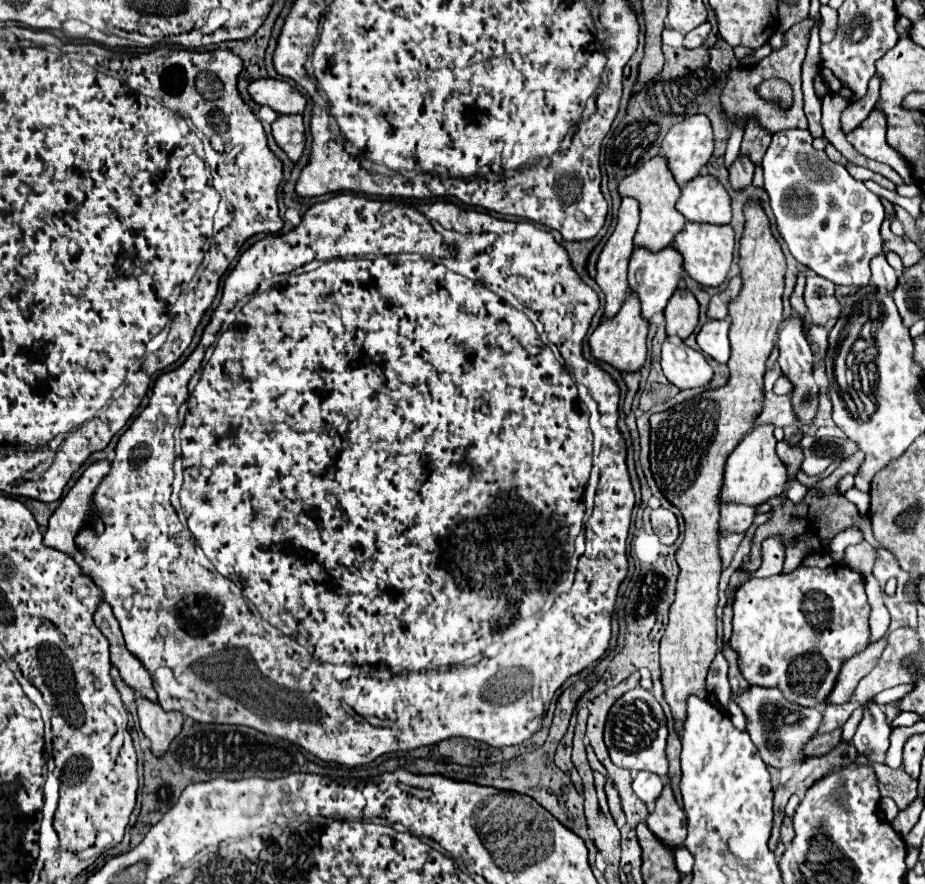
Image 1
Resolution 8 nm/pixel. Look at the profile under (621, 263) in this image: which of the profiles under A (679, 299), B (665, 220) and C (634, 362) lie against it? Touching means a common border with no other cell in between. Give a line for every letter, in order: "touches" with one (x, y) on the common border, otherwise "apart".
A: apart
B: touches (639, 216)
C: touches (618, 310)

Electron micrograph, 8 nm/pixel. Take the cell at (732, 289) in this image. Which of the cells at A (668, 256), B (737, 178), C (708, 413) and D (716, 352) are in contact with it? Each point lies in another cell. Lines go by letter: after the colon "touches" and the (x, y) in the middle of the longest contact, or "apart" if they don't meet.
A: apart
B: apart
C: touches (734, 297)
D: touches (718, 319)

